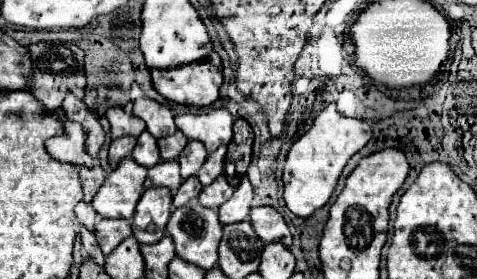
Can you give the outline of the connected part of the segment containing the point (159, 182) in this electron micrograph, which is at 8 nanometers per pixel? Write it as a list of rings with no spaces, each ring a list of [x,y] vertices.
[[[159,162],[153,168],[149,168],[149,176],[145,180],[145,186],[167,186],[169,190],[177,190],[181,186],[183,178],[179,174],[179,162]]]

